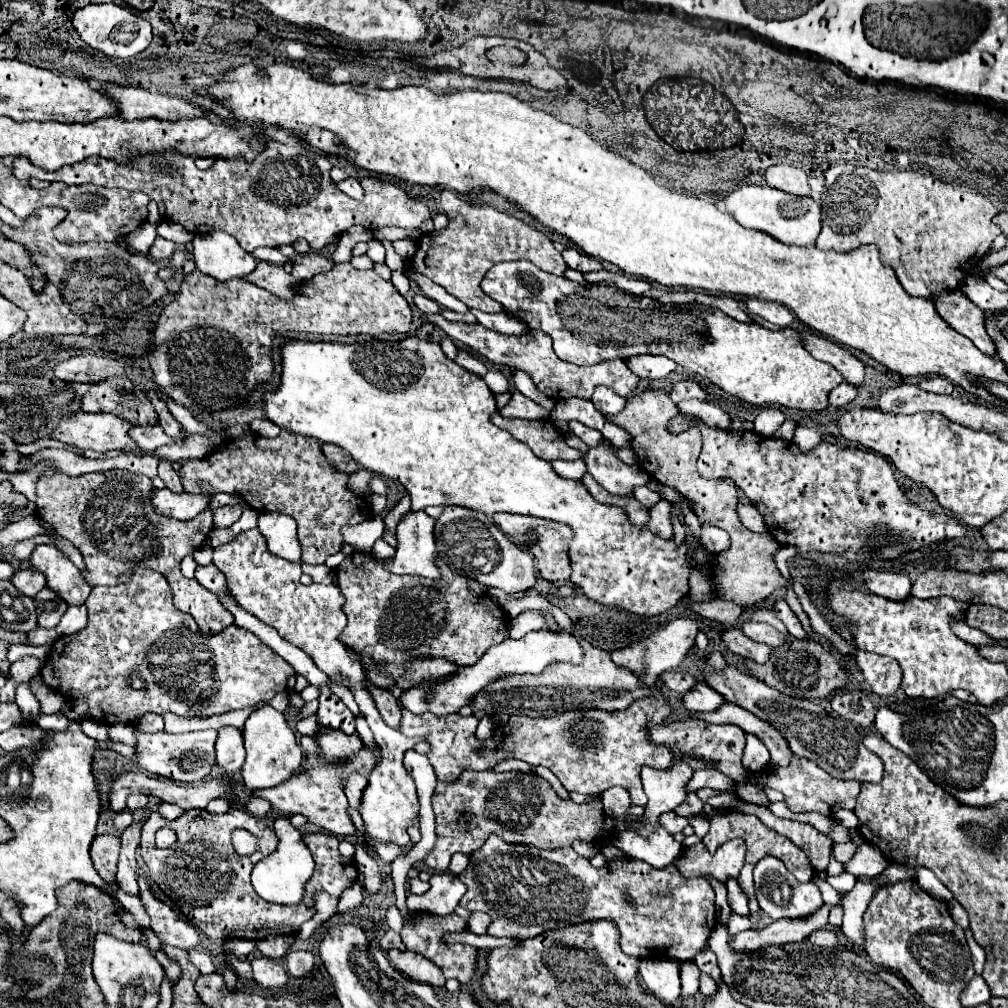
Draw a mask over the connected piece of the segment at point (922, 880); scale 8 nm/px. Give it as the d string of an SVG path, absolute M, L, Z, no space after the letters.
M920 866L920 868L914 868L916 870L916 882L920 884L920 888L924 888L924 892L928 892L930 896L936 896L944 902L950 902L952 900L952 892L936 878L936 874L932 874L932 870Z

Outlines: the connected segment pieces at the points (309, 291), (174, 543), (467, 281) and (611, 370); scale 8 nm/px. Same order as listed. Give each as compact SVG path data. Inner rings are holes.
M350 262L334 264L332 270L322 272L306 282L298 284L298 296L292 300L278 298L264 288L258 288L246 280L218 282L198 270L184 276L182 290L174 302L170 302L156 324L154 352L150 354L150 366L154 382L178 404L190 412L222 410L242 400L256 384L270 382L274 372L272 362L272 338L280 332L304 332L304 334L406 334L410 330L412 310L404 296L382 280L374 270L356 270Z
M110 470L110 472L92 472L92 474L82 474L82 476L66 476L66 474L54 474L54 476L46 476L38 480L36 486L36 508L38 508L38 516L42 520L48 520L48 524L52 524L52 528L56 528L56 534L68 538L74 546L80 548L82 558L84 558L84 578L90 586L116 586L120 576L126 570L134 570L136 566L142 568L150 568L160 572L172 592L174 592L174 604L178 610L188 612L194 616L198 628L212 636L222 632L226 626L234 624L232 614L220 604L220 600L208 592L206 588L202 588L196 580L188 580L182 576L180 572L180 562L186 554L194 554L200 546L206 544L208 534L212 530L212 512L204 510L200 516L180 522L180 520L172 520L168 516L160 516L156 512L156 508L152 508L152 480L140 474L132 474L132 472L120 472L120 470Z
M442 190L442 210L450 218L448 228L418 238L410 270L416 274L424 274L432 282L440 284L468 308L482 312L504 312L504 306L496 304L496 300L486 296L480 288L484 274L500 260L530 260L538 268L556 276L564 276L564 272L568 270L562 254L554 248L554 242L544 232L514 216L498 212L486 202L460 198L450 190Z
M428 314L426 318L432 324L440 326L452 340L458 340L458 342L470 346L474 352L488 358L490 362L506 364L506 366L516 368L516 370L524 370L532 378L536 388L542 390L552 400L566 400L566 398L572 398L572 396L588 400L592 396L592 390L596 390L596 386L608 386L616 394L620 394L622 398L630 398L632 394L638 392L640 378L628 370L624 360L616 358L616 360L600 362L596 366L576 366L576 364L564 362L556 356L556 352L552 348L552 338L542 330L528 330L522 336L506 336L506 334L484 328L482 324L448 322L440 314Z

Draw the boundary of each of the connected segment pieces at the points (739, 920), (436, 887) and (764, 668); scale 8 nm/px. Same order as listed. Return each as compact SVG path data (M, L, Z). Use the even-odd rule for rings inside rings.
M738 914L730 916L730 922L728 922L728 932L730 934L736 934L736 932L748 930L748 928L750 928L750 918L748 916L738 916Z
M440 872L430 878L430 890L422 896L408 896L408 908L412 912L428 912L434 916L448 916L458 906L466 886L458 876L450 872Z
M790 636L780 648L774 648L766 664L756 664L754 660L746 660L744 666L750 674L760 678L770 688L776 688L778 692L800 700L818 700L848 684L848 676L836 662L836 658L820 642L814 642L812 638L798 640Z

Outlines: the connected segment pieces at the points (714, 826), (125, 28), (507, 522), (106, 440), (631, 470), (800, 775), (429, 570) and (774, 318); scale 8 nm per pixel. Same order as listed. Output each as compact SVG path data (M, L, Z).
M714 810L714 814L710 816L710 830L708 834L704 836L704 846L708 848L708 852L716 852L724 842L732 840L732 838L742 838L748 846L746 850L746 864L738 876L738 884L740 888L744 890L744 894L750 898L750 914L758 914L760 908L758 908L758 900L756 900L756 894L754 894L754 882L752 882L752 870L756 866L758 860L762 860L764 856L774 856L774 858L780 858L788 870L792 870L792 874L796 876L796 880L800 882L810 882L814 878L814 868L808 860L808 856L796 846L792 844L792 840L768 830L756 816L750 816L750 814L740 814L740 812L732 812L732 810Z
M90 4L90 6L84 6L84 8L74 12L72 24L74 24L76 32L80 34L80 38L88 46L104 52L106 56L128 58L128 56L134 56L134 54L146 50L152 42L150 22L146 22L144 18L140 18L134 12L130 12L126 8L120 8L116 4Z
M494 514L494 522L500 526L502 532L510 536L512 542L528 550L534 560L536 568L540 570L540 576L550 580L550 582L566 582L570 580L572 574L572 560L568 556L568 544L572 540L572 530L566 524L554 522L554 520L544 520L544 518L534 518L534 516L518 516L518 514Z
M72 414L56 422L50 438L60 440L64 444L94 450L94 452L110 452L110 450L136 450L136 444L126 434L132 424L120 420L112 414Z
M608 446L590 448L584 458L588 472L598 480L598 484L616 496L632 496L636 486L648 484L650 476L638 464L624 464Z
M794 756L790 766L786 768L774 768L772 772L768 768L766 776L768 776L768 786L784 794L784 802L792 812L820 812L832 818L834 810L854 810L860 794L860 782L834 778L814 762L798 756Z
M408 512L398 528L398 548L396 554L384 562L394 574L418 574L430 580L440 580L440 570L436 566L436 540L434 540L434 524L426 512Z
M748 298L746 308L750 314L754 314L778 328L786 328L794 320L792 312L778 302L764 302L764 300L756 300L756 298Z

